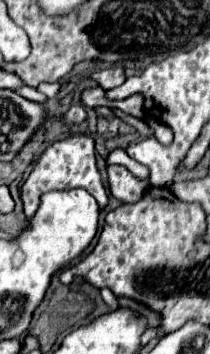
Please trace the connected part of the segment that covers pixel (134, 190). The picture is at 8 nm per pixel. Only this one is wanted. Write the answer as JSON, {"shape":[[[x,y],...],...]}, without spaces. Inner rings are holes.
{"shape":[[[109,165],[109,179],[111,179],[111,193],[121,203],[133,203],[145,189],[150,187],[149,180],[139,181],[135,179],[125,167],[121,165]]]}

